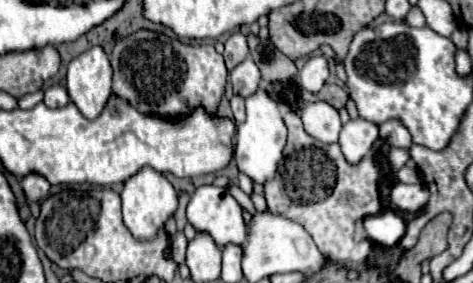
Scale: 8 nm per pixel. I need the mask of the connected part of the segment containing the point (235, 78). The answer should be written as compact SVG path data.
M248 57L244 63L234 67L230 71L230 83L232 83L232 89L236 95L240 95L244 99L254 95L260 87L260 71L258 71L256 63Z

